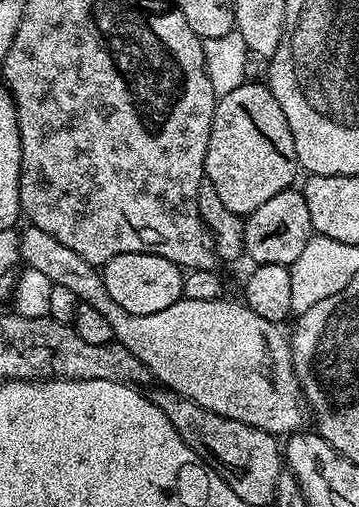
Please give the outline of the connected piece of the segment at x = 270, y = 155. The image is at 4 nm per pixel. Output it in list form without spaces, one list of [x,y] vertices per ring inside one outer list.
[[[246,83],[217,98],[211,119],[211,135],[205,156],[205,181],[215,187],[215,195],[227,211],[248,215],[263,203],[294,184],[299,174],[295,139],[287,127],[287,115],[268,84]]]

